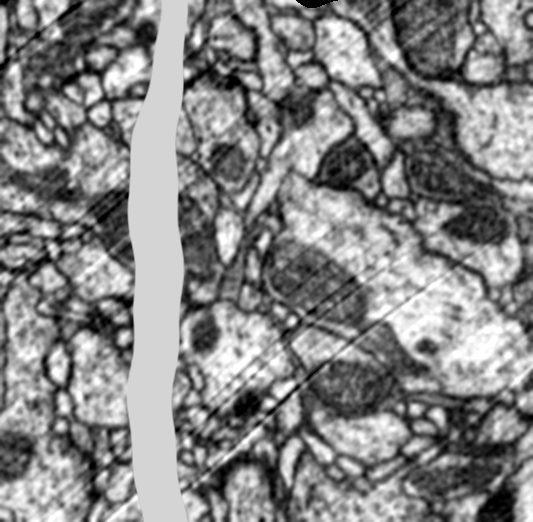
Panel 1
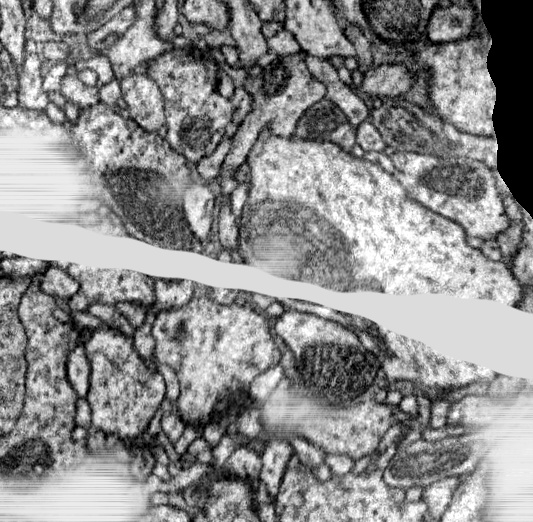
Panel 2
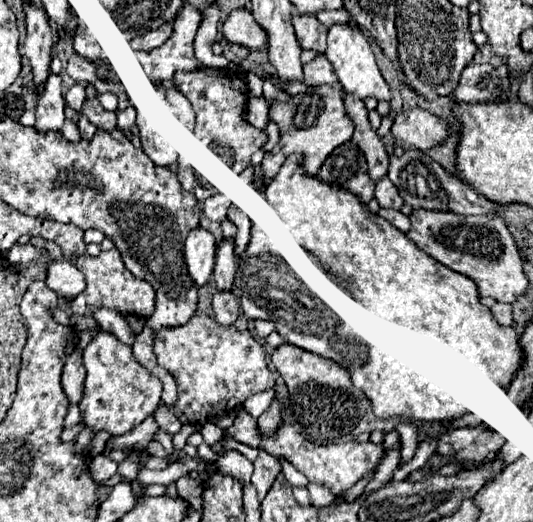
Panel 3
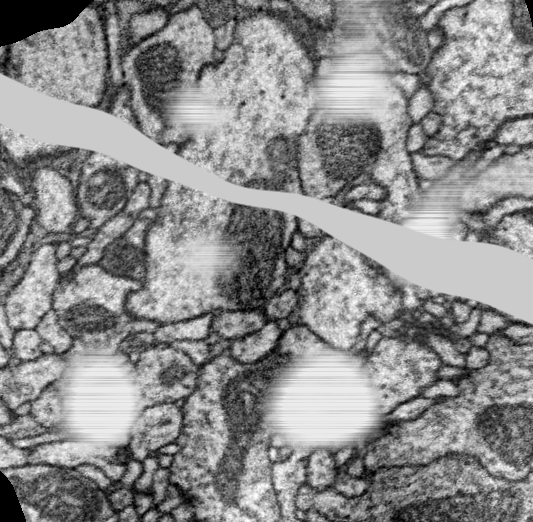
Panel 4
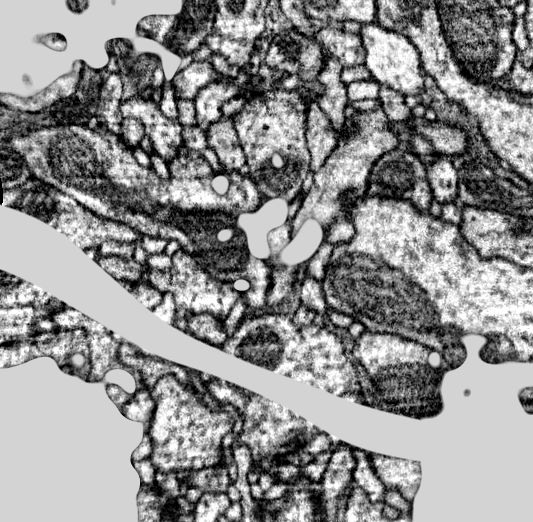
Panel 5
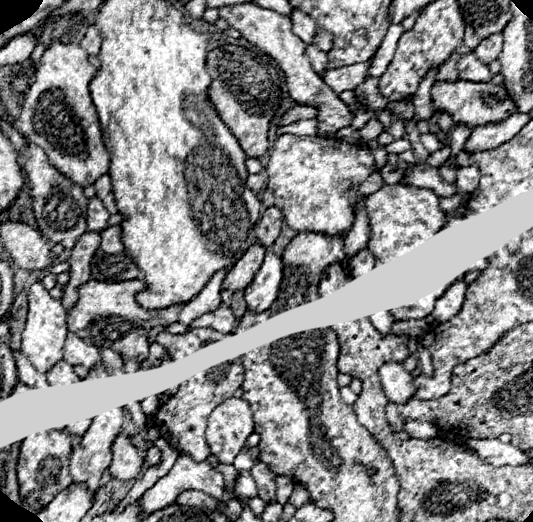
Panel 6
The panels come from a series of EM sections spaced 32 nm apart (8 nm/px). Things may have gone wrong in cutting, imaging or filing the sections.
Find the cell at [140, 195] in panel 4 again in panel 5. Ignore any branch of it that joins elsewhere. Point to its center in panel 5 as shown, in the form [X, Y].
[443, 176]

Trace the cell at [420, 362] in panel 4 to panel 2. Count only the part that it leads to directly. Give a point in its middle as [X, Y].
[124, 394]

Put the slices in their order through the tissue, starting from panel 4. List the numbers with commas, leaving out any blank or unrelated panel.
4, 6, 3, 2, 1, 5

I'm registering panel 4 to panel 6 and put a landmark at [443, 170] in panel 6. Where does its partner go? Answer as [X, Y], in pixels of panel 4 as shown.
[459, 342]

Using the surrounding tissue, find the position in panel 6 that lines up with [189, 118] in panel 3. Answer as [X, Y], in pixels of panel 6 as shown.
[215, 416]

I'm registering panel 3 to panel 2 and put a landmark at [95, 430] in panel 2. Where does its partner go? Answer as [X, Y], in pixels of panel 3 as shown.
[82, 433]

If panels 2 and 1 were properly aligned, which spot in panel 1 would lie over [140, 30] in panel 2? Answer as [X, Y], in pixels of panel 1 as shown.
[136, 51]

